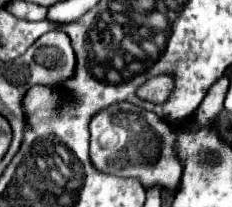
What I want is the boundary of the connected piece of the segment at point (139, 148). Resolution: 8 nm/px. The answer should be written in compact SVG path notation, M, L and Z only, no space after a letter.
M120 101L104 111L98 111L90 121L90 159L98 171L116 177L134 177L144 183L144 189L160 187L174 191L180 183L180 163L174 155L174 131L156 113L148 113L128 101Z

